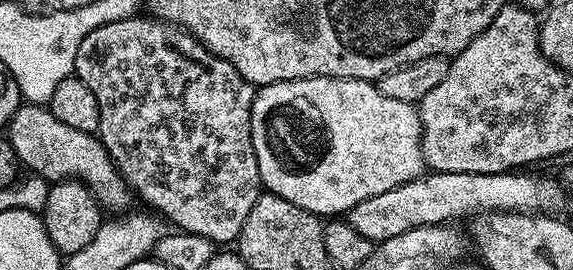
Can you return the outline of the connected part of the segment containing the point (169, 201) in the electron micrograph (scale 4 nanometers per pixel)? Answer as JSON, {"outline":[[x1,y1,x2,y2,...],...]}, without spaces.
{"outline":[[151,16,123,18,117,22,102,24,102,28,89,30,86,40,82,40,82,45,78,48,74,74,82,80,82,84,86,84,86,88,90,88,90,92,94,92,94,100,98,100,100,143,106,148,120,175,134,191,135,197,139,201,141,198,148,205,145,207,159,212,165,219,168,217,173,222,173,227,194,232,198,236,206,236,206,240,217,244,235,243,242,232,242,224,246,224,246,216,250,216,250,208,254,208,262,193,258,156,254,156,254,140,250,132,250,112,257,87,245,80,234,68,234,64,222,60,214,52,207,50,191,32]]}

